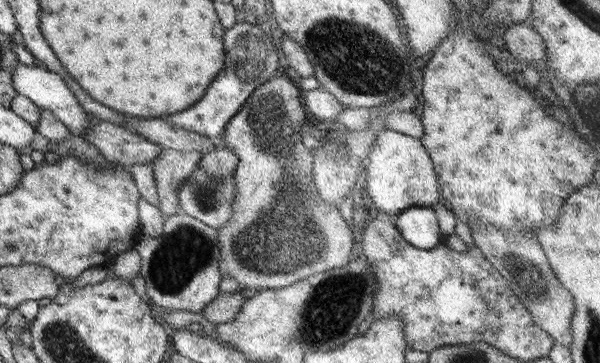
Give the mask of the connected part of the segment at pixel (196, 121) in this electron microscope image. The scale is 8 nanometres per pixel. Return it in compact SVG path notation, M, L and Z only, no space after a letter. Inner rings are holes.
M246 22L235 24L225 30L223 39L226 53L224 69L218 73L212 85L208 86L200 101L181 113L173 114L168 121L172 126L209 136L214 140L222 139L226 125L238 114L254 89L281 71L274 39L260 29L260 26Z

